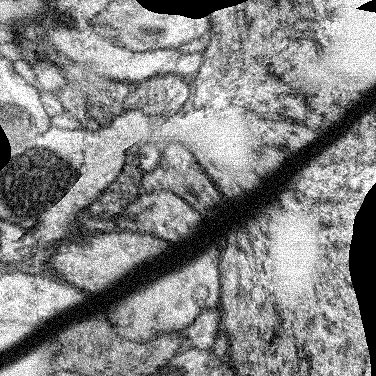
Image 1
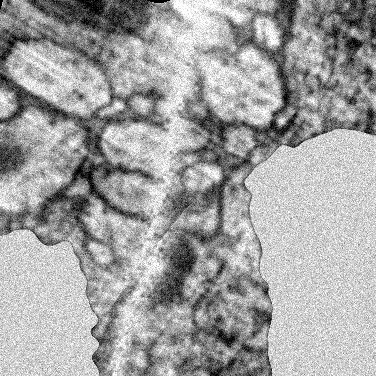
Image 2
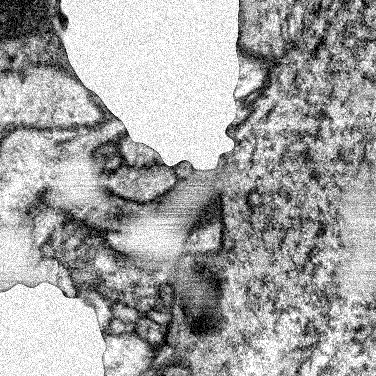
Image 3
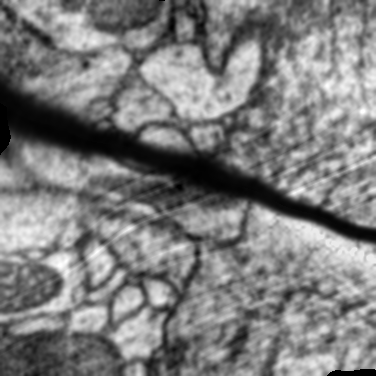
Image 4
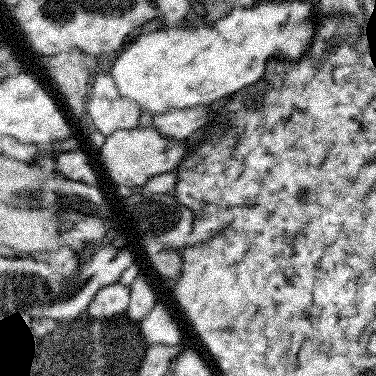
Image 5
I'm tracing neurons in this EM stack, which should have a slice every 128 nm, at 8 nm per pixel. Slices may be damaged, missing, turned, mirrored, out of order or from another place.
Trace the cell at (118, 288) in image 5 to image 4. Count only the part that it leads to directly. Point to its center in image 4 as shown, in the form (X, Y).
(90, 319)

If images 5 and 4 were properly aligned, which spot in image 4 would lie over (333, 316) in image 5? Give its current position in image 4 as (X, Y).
(375, 299)

